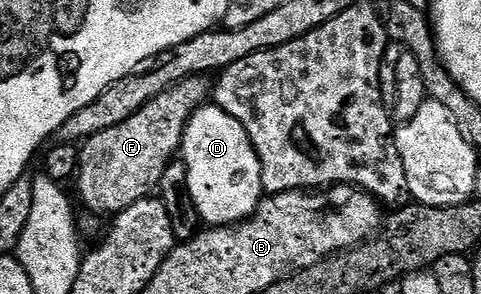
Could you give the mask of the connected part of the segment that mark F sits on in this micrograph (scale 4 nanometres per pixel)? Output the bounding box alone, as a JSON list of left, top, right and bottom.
[74,76,210,215]

